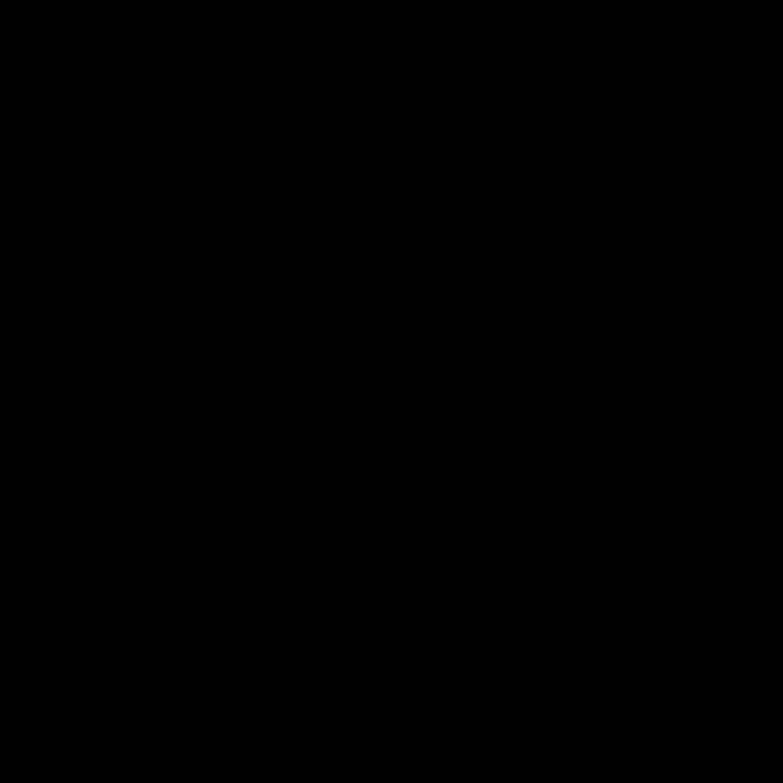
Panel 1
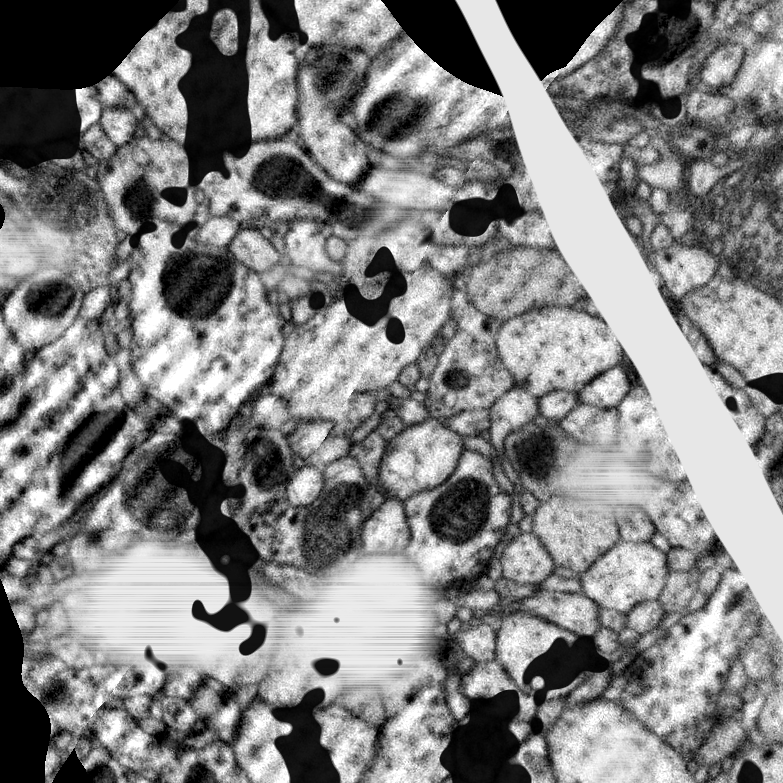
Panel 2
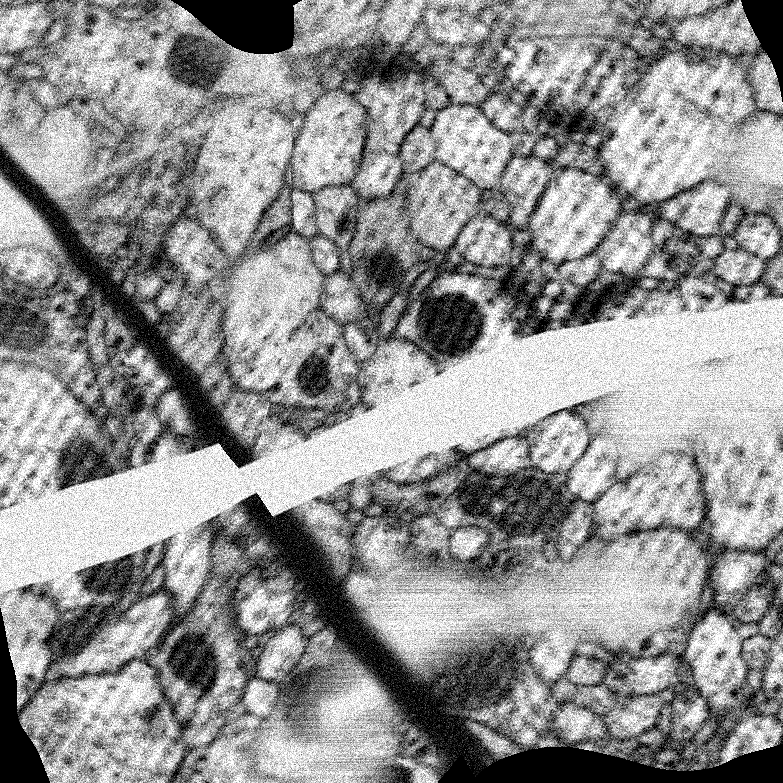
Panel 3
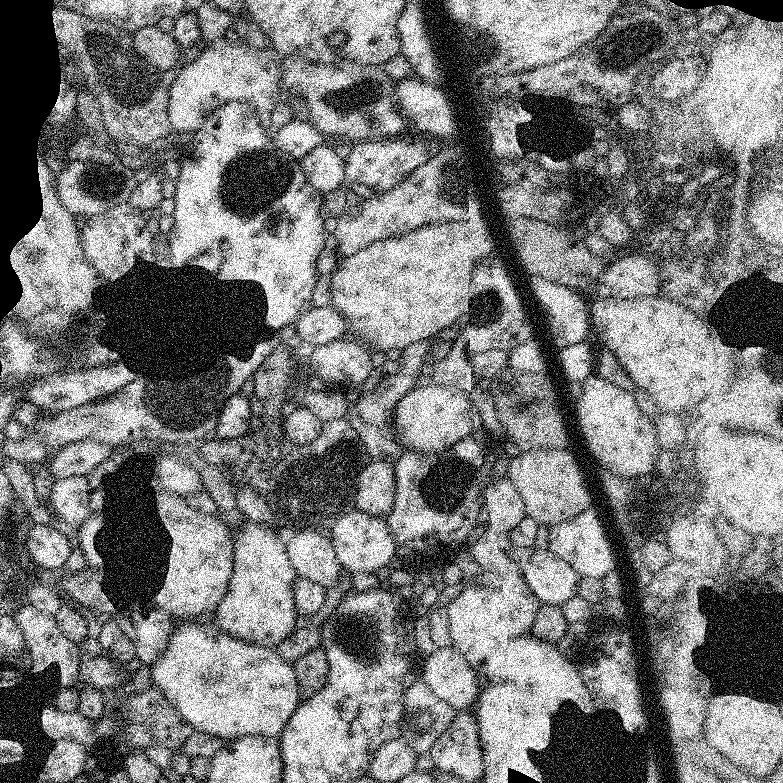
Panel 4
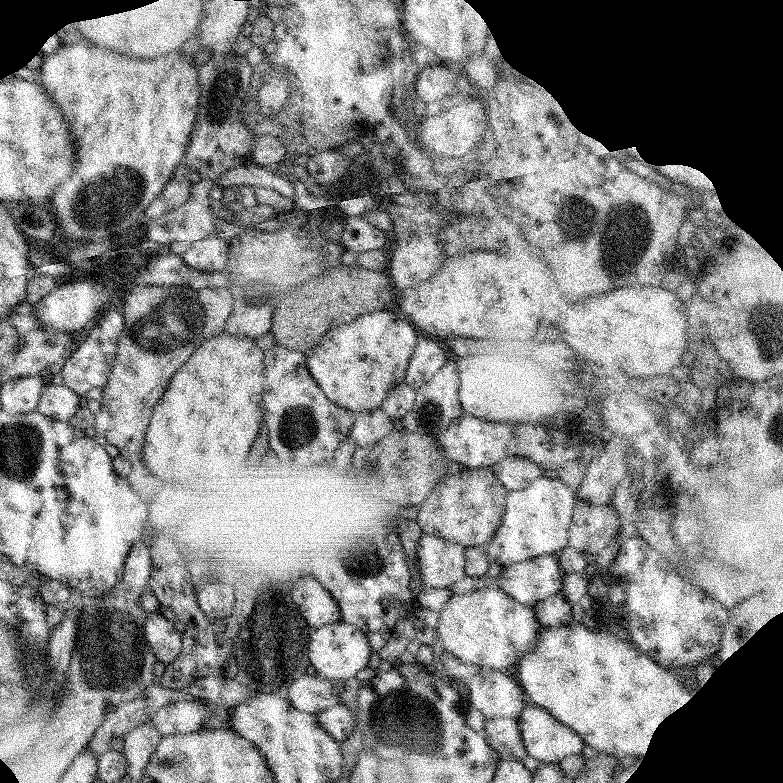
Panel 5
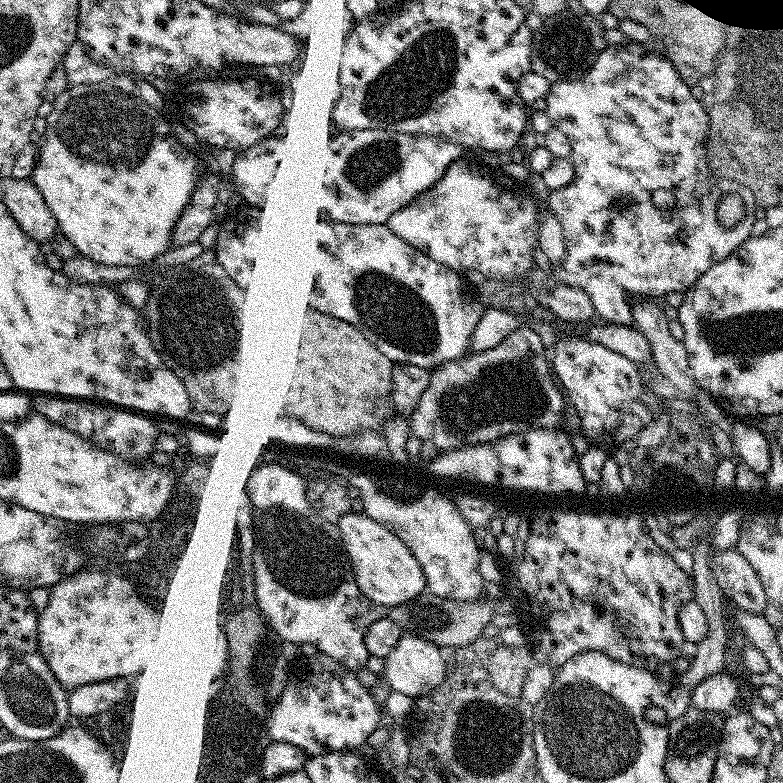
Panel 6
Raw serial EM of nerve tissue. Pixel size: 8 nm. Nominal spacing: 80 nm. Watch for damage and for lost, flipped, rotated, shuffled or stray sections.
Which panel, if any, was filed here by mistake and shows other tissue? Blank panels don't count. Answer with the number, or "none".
6

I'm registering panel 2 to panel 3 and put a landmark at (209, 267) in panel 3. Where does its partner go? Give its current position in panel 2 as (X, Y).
(674, 276)

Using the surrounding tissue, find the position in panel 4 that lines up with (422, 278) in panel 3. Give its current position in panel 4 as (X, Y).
(496, 440)

